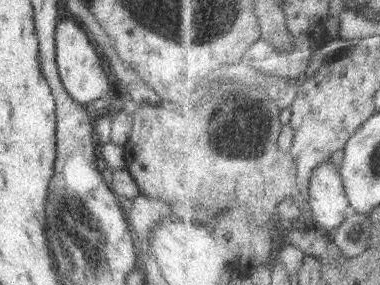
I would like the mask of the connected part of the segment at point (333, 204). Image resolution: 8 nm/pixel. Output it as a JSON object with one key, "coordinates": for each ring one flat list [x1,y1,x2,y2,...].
{"coordinates":[[332,161,320,164,312,174,310,206,317,216,318,229,333,233,341,228,353,207,341,169]]}

